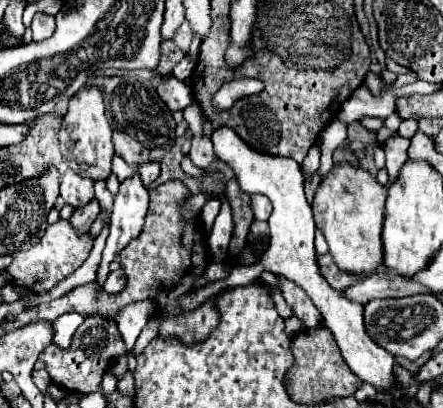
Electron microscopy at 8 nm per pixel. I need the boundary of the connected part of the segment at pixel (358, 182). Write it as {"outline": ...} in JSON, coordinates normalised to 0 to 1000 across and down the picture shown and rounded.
{"outline":[[[765,404],[725,439],[707,493],[707,527],[716,556],[729,566],[743,620],[761,654],[779,669],[828,684],[833,674],[869,664],[865,615],[865,517],[869,512],[869,458],[851,449],[842,429],[815,409]]]}

